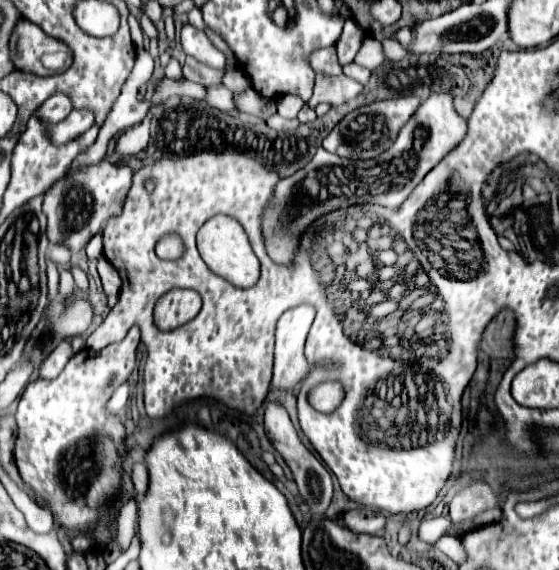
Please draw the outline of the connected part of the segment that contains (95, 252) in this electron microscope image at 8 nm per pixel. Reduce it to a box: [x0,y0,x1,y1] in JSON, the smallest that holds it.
[86,231,102,259]

